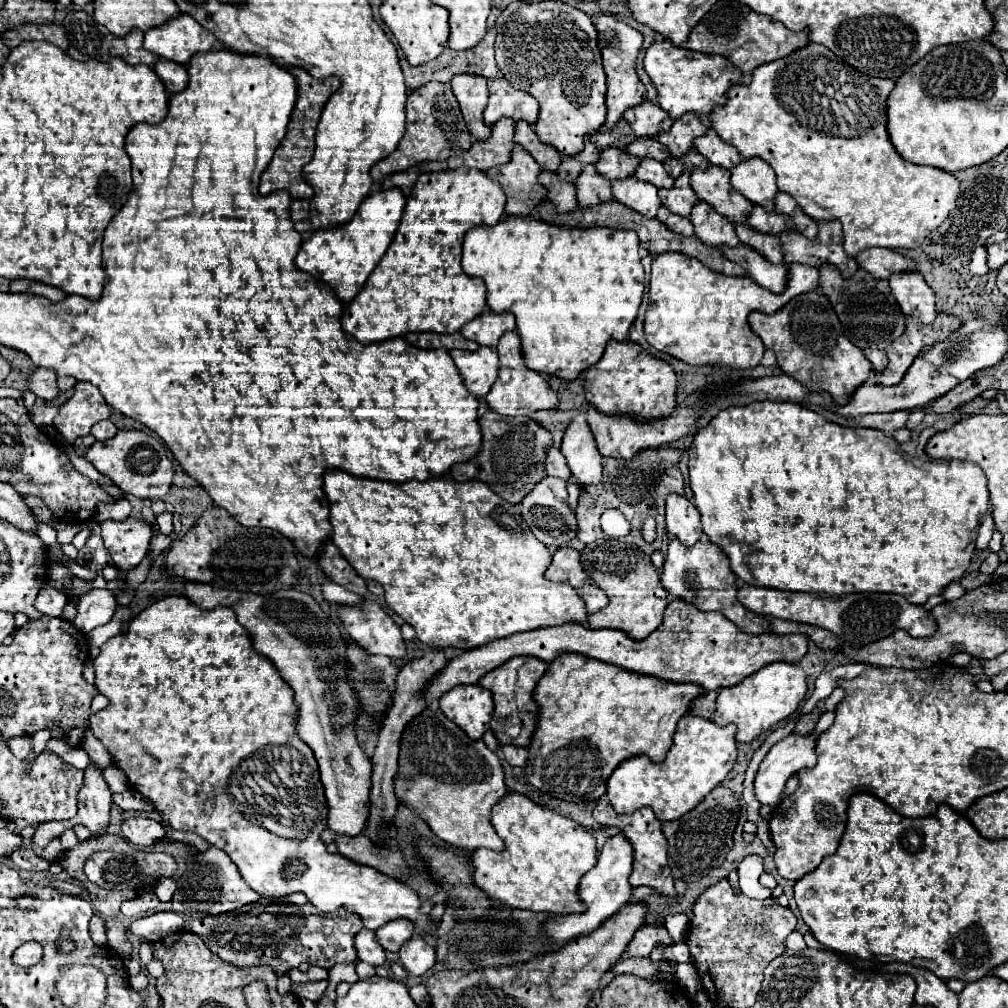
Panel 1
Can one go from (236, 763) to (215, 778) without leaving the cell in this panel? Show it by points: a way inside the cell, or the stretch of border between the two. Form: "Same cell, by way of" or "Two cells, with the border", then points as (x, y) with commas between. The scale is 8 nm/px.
Same cell, by way of (224, 766)

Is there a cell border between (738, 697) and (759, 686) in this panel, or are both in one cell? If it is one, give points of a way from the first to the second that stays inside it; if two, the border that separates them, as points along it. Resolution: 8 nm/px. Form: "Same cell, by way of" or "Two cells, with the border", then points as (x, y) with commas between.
Same cell, by way of (758, 696)

